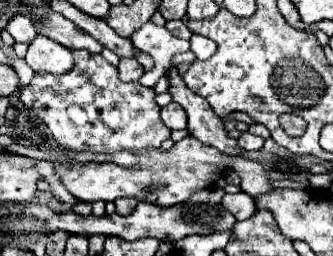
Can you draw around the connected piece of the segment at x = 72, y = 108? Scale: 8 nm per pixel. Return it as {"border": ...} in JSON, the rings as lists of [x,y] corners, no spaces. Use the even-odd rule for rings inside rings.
{"border":[[[72,50],[74,68],[62,76],[36,74],[28,86],[20,90],[20,102],[34,110],[36,116],[50,128],[54,140],[74,152],[100,152],[110,154],[118,150],[132,150],[140,154],[144,148],[160,148],[160,144],[170,138],[170,128],[160,120],[160,106],[156,104],[154,88],[146,88],[140,82],[122,82],[118,78],[118,68],[110,66],[102,54],[92,54],[84,50]]]}

